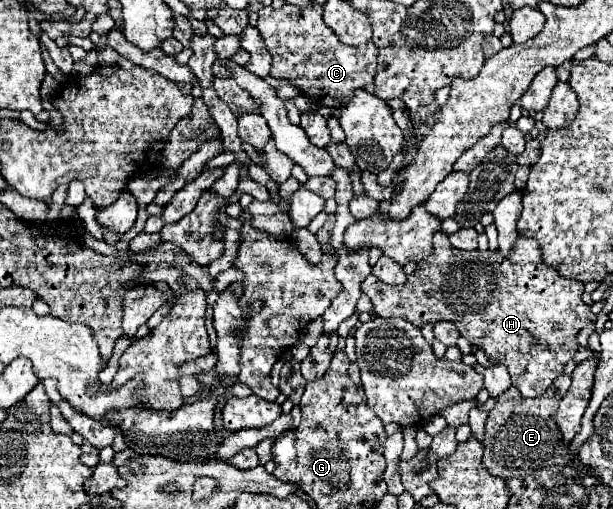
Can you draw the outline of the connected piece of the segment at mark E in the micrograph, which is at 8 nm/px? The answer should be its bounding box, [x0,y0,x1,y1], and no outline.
[484,376,578,480]

